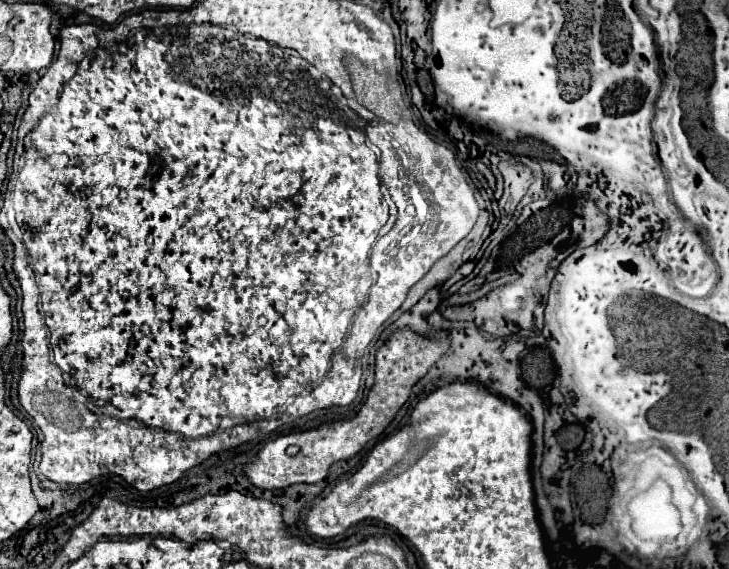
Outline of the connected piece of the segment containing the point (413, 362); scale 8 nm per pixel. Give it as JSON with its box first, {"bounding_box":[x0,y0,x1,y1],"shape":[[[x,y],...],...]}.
{"bounding_box":[245,330,449,490],"shape":[[[397,330],[385,346],[377,350],[377,364],[375,364],[375,384],[369,390],[365,404],[361,406],[359,414],[347,422],[333,422],[325,424],[317,430],[281,436],[277,440],[268,441],[265,448],[259,452],[253,464],[245,466],[247,478],[265,490],[285,488],[297,482],[319,482],[327,476],[329,466],[335,460],[349,460],[355,456],[369,440],[377,438],[395,418],[403,402],[409,398],[411,388],[427,374],[427,370],[447,352],[449,342],[433,342],[425,340],[423,336],[415,334],[413,330]]]}

